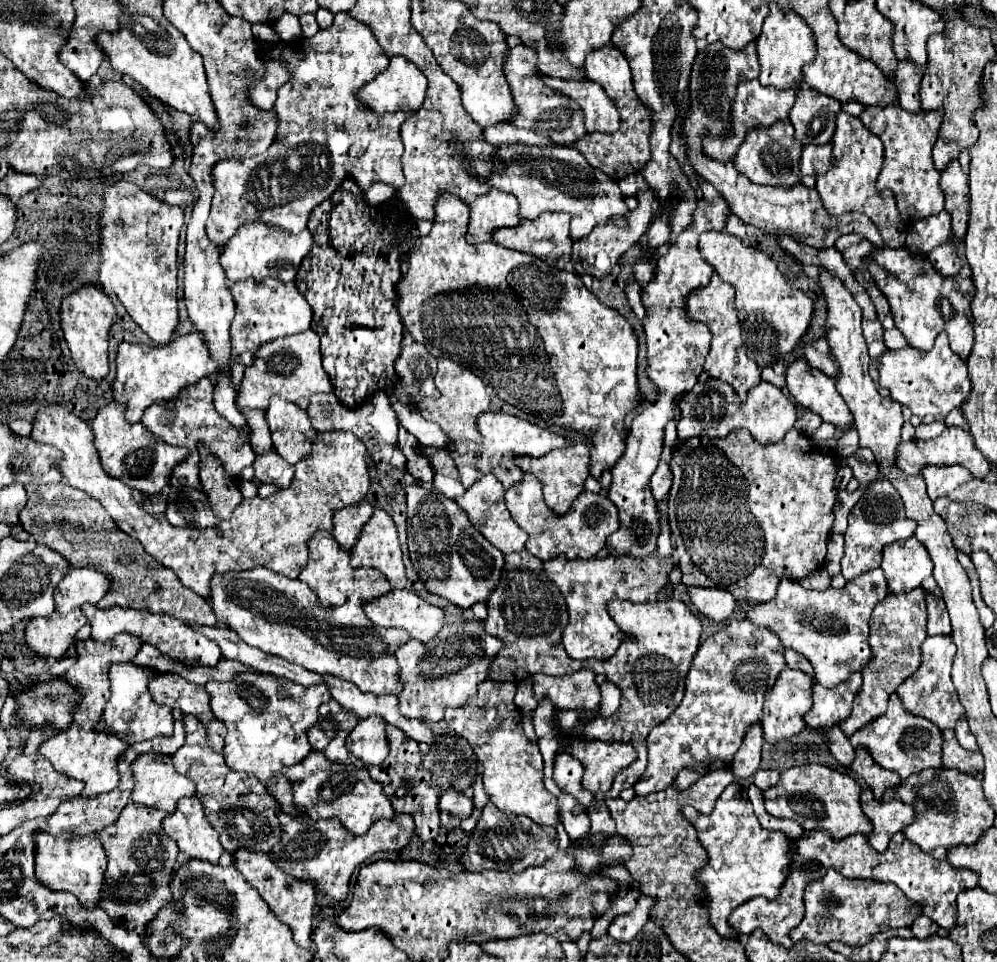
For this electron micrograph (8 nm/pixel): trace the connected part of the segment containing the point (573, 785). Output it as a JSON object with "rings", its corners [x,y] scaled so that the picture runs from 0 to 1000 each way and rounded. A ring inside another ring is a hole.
{"rings":[[[563,782],[557,788],[557,798],[555,798],[557,815],[565,823],[577,827],[581,832],[581,836],[585,836],[587,840],[593,840],[597,836],[597,825],[589,823],[585,819],[585,815],[583,815],[585,802],[587,802],[587,798],[585,798],[585,794],[577,786],[573,786],[569,782]]]}

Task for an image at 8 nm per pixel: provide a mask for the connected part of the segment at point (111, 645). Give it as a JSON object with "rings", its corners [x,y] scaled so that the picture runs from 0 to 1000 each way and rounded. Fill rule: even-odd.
{"rings":[[[127,657],[116,659],[111,665],[105,667],[97,667],[97,665],[81,665],[77,669],[77,690],[71,692],[65,701],[67,709],[71,709],[71,713],[77,713],[81,717],[81,732],[77,734],[77,740],[73,740],[73,753],[67,761],[53,765],[49,769],[45,769],[39,775],[39,782],[55,796],[55,800],[85,813],[83,819],[83,827],[85,830],[93,830],[99,827],[103,823],[109,823],[113,819],[117,819],[119,815],[119,805],[115,798],[115,790],[117,786],[127,778],[127,773],[123,769],[119,769],[117,765],[111,763],[97,763],[95,755],[101,748],[103,742],[103,734],[109,726],[109,707],[107,707],[107,696],[113,688],[123,688],[123,686],[131,686],[139,674],[143,672],[141,665],[137,665],[137,661],[131,661]]]}

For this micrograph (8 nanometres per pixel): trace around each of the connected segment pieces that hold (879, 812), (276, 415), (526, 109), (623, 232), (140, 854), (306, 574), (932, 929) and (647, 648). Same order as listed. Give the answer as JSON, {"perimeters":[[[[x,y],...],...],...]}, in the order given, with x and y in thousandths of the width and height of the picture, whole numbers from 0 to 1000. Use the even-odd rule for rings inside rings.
{"perimeters":[[[[872,819],[864,823],[864,840],[876,857],[876,865],[870,873],[880,886],[888,886],[894,869],[916,852],[916,840],[912,840],[912,836],[906,836],[902,830],[880,832]]],[[[278,412],[272,416],[266,435],[272,447],[274,464],[290,482],[298,482],[300,476],[310,474],[312,459],[318,449],[310,441],[306,426]]],[[[525,46],[513,50],[509,56],[509,62],[505,67],[505,77],[509,83],[513,83],[513,98],[515,98],[517,110],[519,110],[519,116],[515,119],[515,123],[511,127],[515,127],[521,133],[529,133],[539,139],[545,139],[547,143],[551,143],[563,152],[573,152],[579,146],[589,141],[583,112],[573,102],[557,96],[555,91],[549,91],[543,85],[543,81],[541,81],[543,77],[539,75],[539,69],[537,69],[537,54],[533,50],[529,50]]],[[[645,198],[639,202],[639,210],[641,214],[633,220],[627,222],[627,231],[629,235],[619,235],[619,233],[603,233],[599,237],[595,237],[595,241],[583,249],[579,249],[575,254],[575,264],[573,264],[573,274],[575,281],[579,285],[593,285],[593,287],[607,287],[613,283],[613,279],[617,277],[617,272],[621,270],[621,266],[625,262],[629,262],[635,254],[641,252],[641,247],[649,241],[649,237],[653,235],[655,229],[655,220],[653,220],[653,212],[657,210],[657,198]]],[[[129,834],[121,848],[97,867],[109,892],[103,931],[97,942],[109,950],[115,963],[127,967],[143,967],[149,956],[153,956],[153,952],[172,936],[168,921],[174,911],[178,877],[170,873],[161,861],[161,852],[165,848],[165,844]]],[[[318,551],[312,557],[312,561],[310,561],[310,584],[308,584],[308,588],[304,588],[300,603],[314,613],[316,624],[322,630],[341,630],[352,620],[359,621],[363,629],[366,626],[371,626],[374,622],[386,620],[392,613],[390,605],[386,603],[386,599],[380,593],[374,593],[374,590],[358,590],[356,593],[356,590],[352,590],[350,572],[342,570],[338,565],[338,561],[334,559],[334,555],[326,553],[326,551]]],[[[922,952],[916,960],[914,960],[914,969],[916,969],[916,973],[920,973],[920,975],[932,975],[934,971],[938,971],[940,969],[940,960],[936,958],[936,956],[932,956],[930,952]]],[[[613,624],[609,628],[613,642],[627,659],[635,659],[637,665],[629,665],[621,672],[615,684],[599,688],[603,701],[623,715],[623,734],[611,746],[597,746],[587,751],[583,759],[583,769],[605,769],[605,771],[627,771],[633,773],[639,782],[639,790],[625,798],[615,813],[615,819],[607,827],[621,827],[625,819],[633,819],[649,796],[649,763],[655,755],[675,742],[679,732],[685,728],[687,703],[693,694],[693,686],[699,678],[703,663],[703,644],[697,636],[683,624],[665,624],[665,626],[647,626],[637,628],[629,624]]]]}

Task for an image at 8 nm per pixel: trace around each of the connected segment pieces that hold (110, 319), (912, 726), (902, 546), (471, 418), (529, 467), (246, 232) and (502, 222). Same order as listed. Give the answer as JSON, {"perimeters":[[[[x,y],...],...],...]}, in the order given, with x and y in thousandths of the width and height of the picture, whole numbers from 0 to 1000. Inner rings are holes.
{"perimeters":[[[[81,295],[75,304],[63,310],[61,322],[61,341],[67,353],[67,360],[71,364],[71,372],[75,374],[77,383],[91,393],[103,393],[109,387],[107,376],[107,360],[109,360],[109,341],[117,331],[115,318],[109,312],[109,308],[95,295]]],[[[896,721],[892,728],[894,730],[892,730],[890,740],[870,753],[870,763],[872,763],[870,775],[878,775],[872,780],[874,782],[878,780],[880,794],[890,800],[900,802],[906,811],[912,805],[924,802],[928,798],[942,798],[944,796],[944,773],[946,773],[946,765],[942,757],[936,751],[910,740],[900,721]]],[[[918,559],[888,568],[884,590],[896,617],[914,615],[934,599],[936,584],[924,563]]],[[[446,372],[440,374],[440,385],[436,391],[436,401],[442,407],[442,412],[436,414],[426,414],[426,420],[420,420],[420,428],[430,428],[432,439],[440,441],[446,451],[452,457],[472,457],[472,459],[482,459],[482,451],[478,447],[478,435],[484,428],[490,428],[490,410],[480,391],[470,387],[468,383],[460,380],[458,376]]],[[[565,466],[565,468],[555,468],[555,472],[547,472],[543,476],[533,476],[533,474],[521,473],[519,478],[523,480],[525,491],[533,491],[535,495],[541,497],[545,503],[545,516],[547,522],[555,532],[569,532],[573,522],[583,514],[587,499],[591,497],[591,466]]],[[[242,235],[236,245],[226,254],[222,264],[222,277],[230,289],[230,293],[240,293],[254,289],[256,293],[262,293],[268,287],[280,289],[284,293],[292,293],[304,272],[306,266],[310,266],[314,258],[314,245],[310,239],[290,245],[288,241],[282,241],[278,237],[266,237],[266,235]]],[[[492,195],[488,202],[476,206],[468,214],[472,220],[470,239],[466,245],[470,254],[488,252],[490,243],[496,237],[519,235],[523,229],[519,222],[519,216],[521,216],[519,206],[515,202],[503,200],[498,195]]]]}

